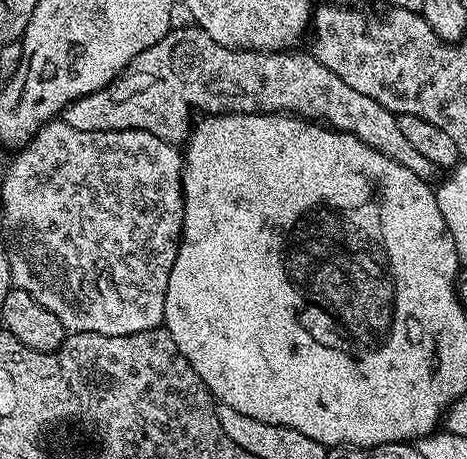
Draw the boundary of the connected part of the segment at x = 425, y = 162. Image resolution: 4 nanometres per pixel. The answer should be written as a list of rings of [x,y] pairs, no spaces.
[[[172,28],[161,43],[141,51],[101,91],[93,91],[67,106],[61,120],[69,127],[77,127],[77,131],[140,129],[179,147],[191,135],[191,108],[200,109],[203,115],[284,112],[351,133],[418,177],[431,179],[437,173],[437,167],[401,135],[396,114],[381,107],[377,99],[349,87],[341,75],[333,75],[310,52],[230,49],[217,39],[209,39],[203,29],[190,28]]]

